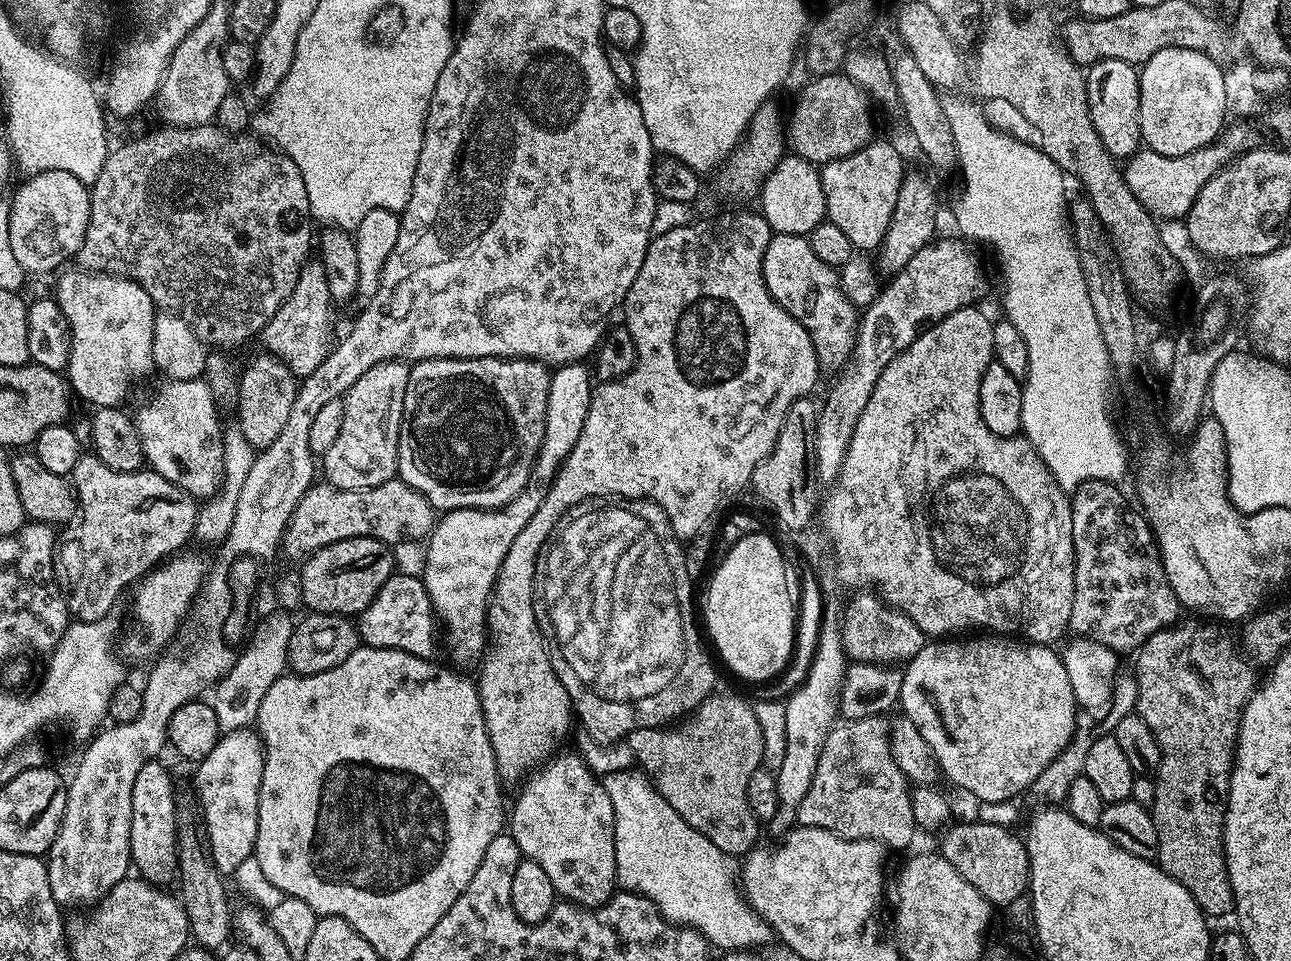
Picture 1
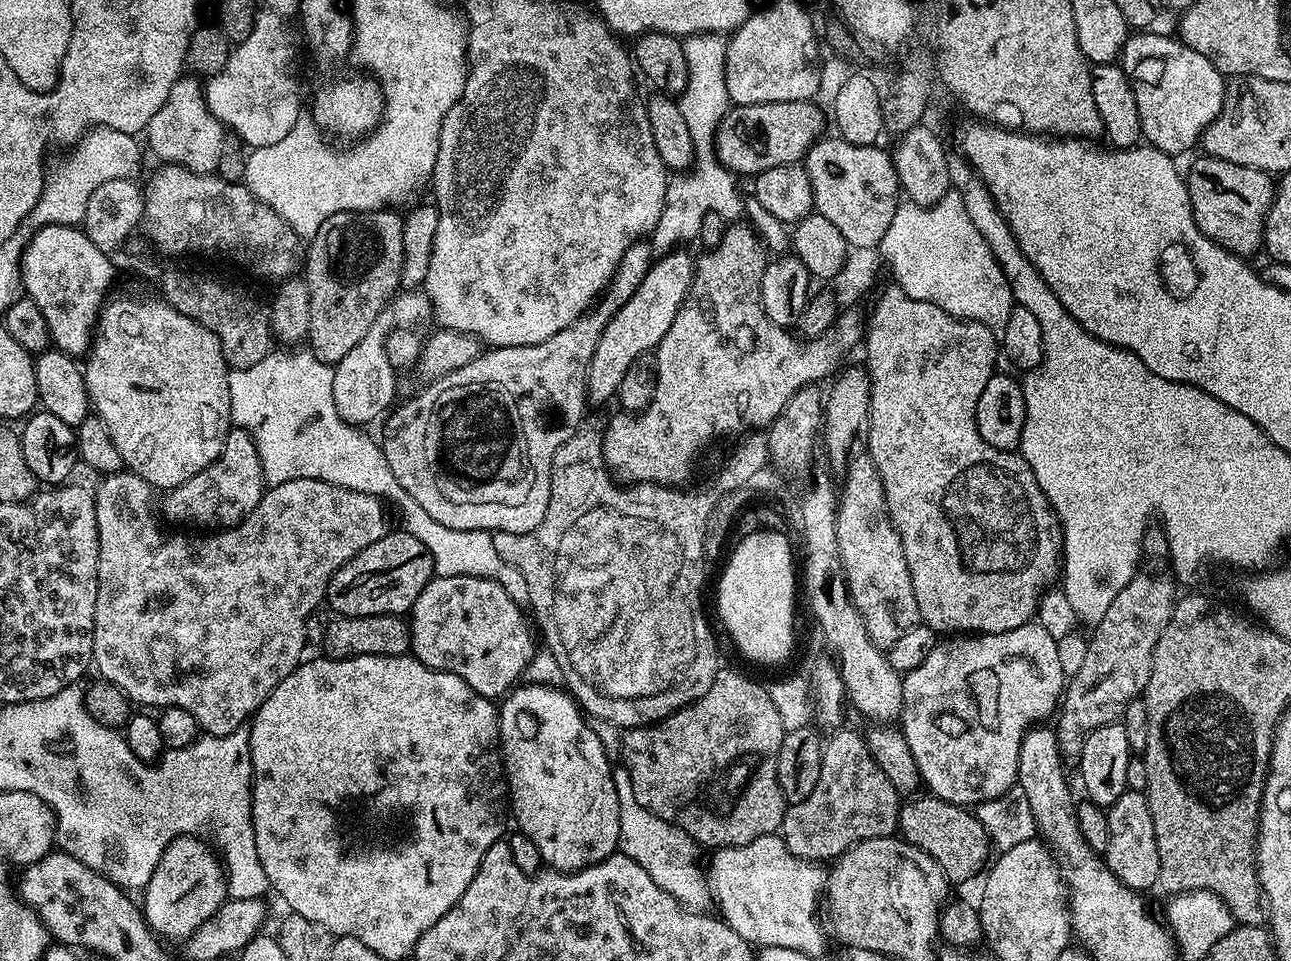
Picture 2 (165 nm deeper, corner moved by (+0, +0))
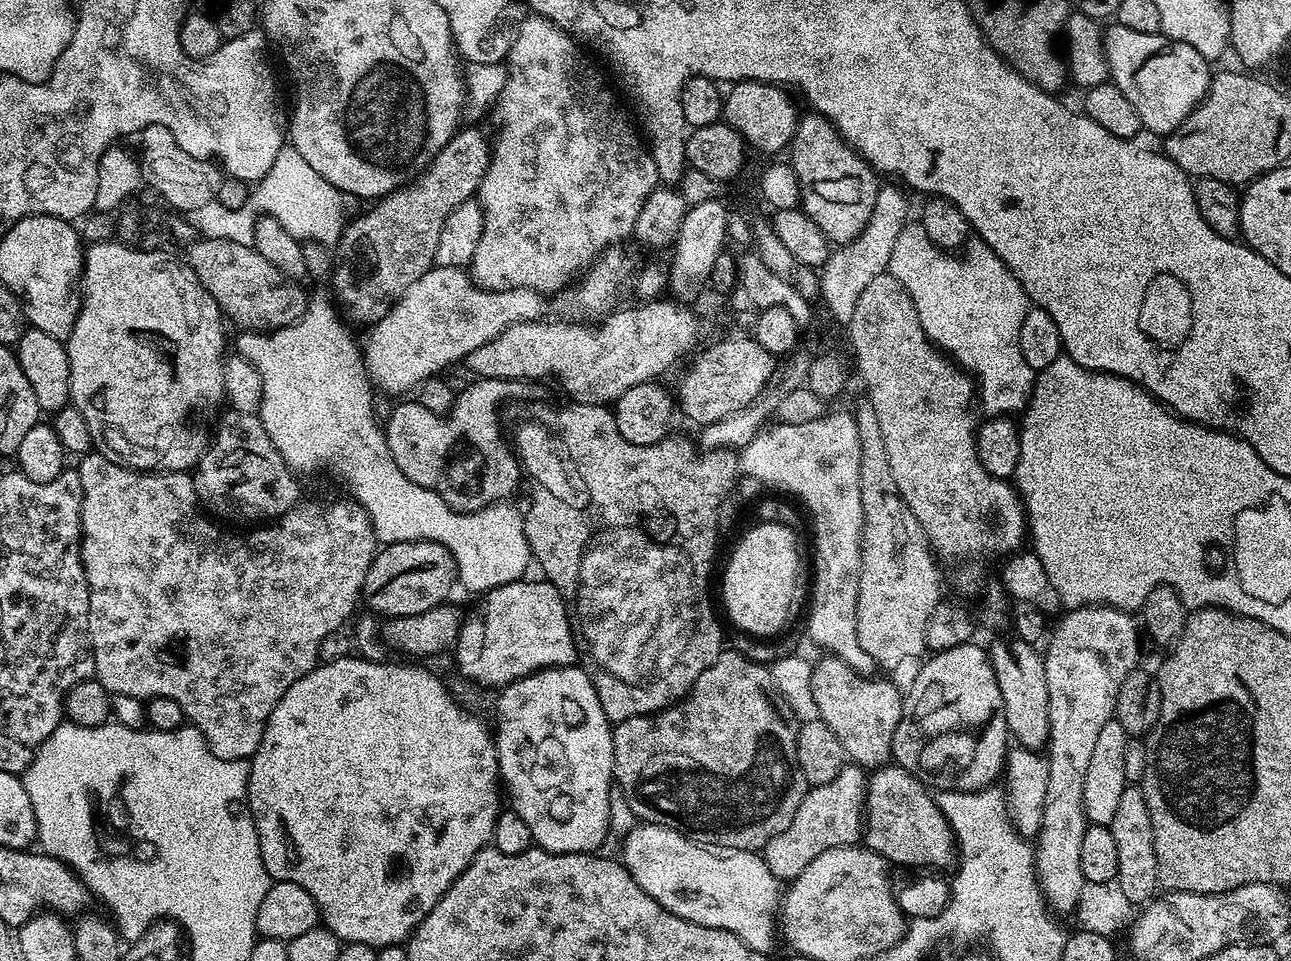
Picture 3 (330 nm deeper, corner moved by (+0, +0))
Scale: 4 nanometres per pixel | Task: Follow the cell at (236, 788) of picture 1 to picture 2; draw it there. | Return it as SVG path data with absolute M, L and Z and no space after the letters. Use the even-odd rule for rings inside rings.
M180 836L170 842L162 858L158 858L158 866L154 866L154 874L150 874L150 882L142 890L144 921L157 937L165 941L187 941L202 922L220 909L228 896L224 865L219 855L203 842L200 836Z

